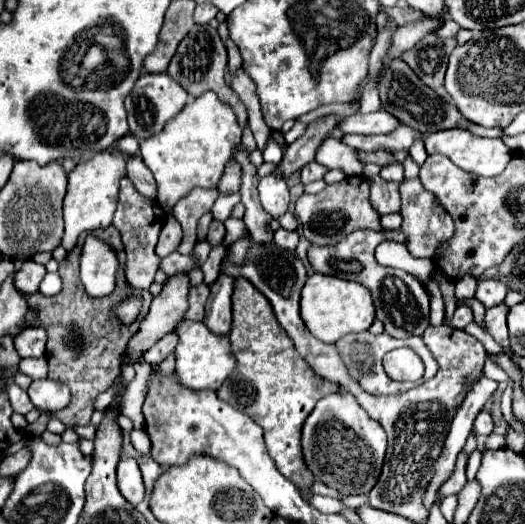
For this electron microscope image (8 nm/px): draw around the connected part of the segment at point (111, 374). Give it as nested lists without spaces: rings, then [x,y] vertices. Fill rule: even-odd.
[[[78,243],[72,251],[68,251],[66,259],[60,261],[60,277],[64,283],[60,295],[56,295],[56,297],[46,297],[46,295],[38,295],[38,293],[26,295],[28,305],[38,309],[38,319],[34,321],[34,327],[44,327],[48,333],[48,345],[46,345],[46,359],[50,365],[48,377],[56,379],[56,381],[60,379],[72,391],[72,399],[70,399],[68,407],[64,407],[56,413],[42,413],[38,421],[34,421],[26,427],[28,435],[40,435],[42,431],[46,431],[46,425],[52,417],[60,419],[66,427],[90,425],[90,417],[94,413],[94,401],[104,389],[112,387],[120,379],[120,365],[126,359],[128,343],[138,333],[138,327],[140,327],[144,315],[148,313],[150,301],[152,301],[150,291],[146,291],[146,289],[136,291],[128,285],[124,269],[122,269],[122,273],[118,273],[118,289],[114,293],[110,293],[110,297],[100,297],[100,299],[90,297],[84,291],[84,287],[80,285],[80,275],[78,275],[80,245],[82,243]],[[130,295],[140,295],[144,299],[144,305],[140,309],[138,319],[130,327],[124,327],[112,315],[110,309],[112,309],[112,305],[120,303],[122,299],[126,299]]]

